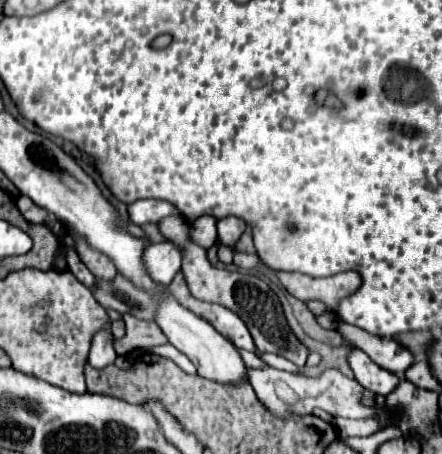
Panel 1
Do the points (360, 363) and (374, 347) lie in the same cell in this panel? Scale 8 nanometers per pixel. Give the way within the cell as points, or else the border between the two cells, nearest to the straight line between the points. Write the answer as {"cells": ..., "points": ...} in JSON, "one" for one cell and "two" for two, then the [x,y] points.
{"cells":"two","points":[[349,346],[358,347],[361,351],[367,353],[379,367],[398,375],[400,378]]}

